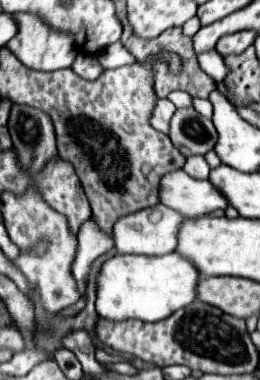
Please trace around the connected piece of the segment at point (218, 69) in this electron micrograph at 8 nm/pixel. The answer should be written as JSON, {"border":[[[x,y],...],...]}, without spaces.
{"border":[[[215,50],[201,54],[201,56],[199,56],[199,64],[201,64],[201,68],[203,68],[215,82],[221,82],[221,80],[227,76],[227,72],[229,72],[227,66],[225,66],[225,62],[223,62],[223,58],[221,58]]]}

